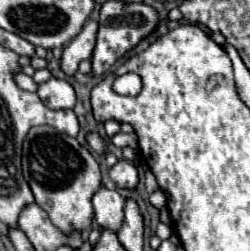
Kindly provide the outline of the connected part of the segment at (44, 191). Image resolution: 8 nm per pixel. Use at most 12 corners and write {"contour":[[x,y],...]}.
{"contour":[[48,125],[24,139],[22,171],[64,235],[92,225],[100,165]]}

